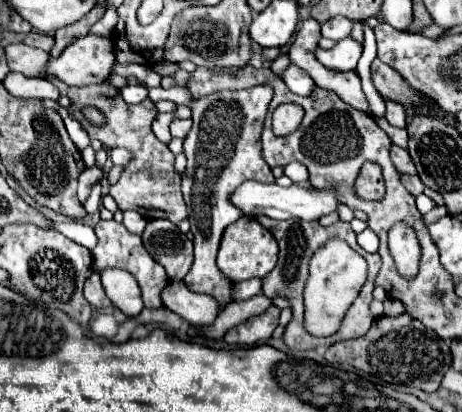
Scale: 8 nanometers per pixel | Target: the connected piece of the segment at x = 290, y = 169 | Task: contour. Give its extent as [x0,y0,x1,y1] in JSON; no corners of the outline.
[285,163,307,185]

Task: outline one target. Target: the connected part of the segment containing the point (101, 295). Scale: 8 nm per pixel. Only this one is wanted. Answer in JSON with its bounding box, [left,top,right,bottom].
[83,275,111,309]

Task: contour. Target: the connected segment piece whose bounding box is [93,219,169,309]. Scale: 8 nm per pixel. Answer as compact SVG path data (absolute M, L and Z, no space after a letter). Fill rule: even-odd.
M113 219L111 221L99 221L95 225L95 235L99 239L97 247L93 249L93 265L95 265L95 269L101 271L103 267L111 267L113 265L113 267L129 271L137 279L137 283L141 287L145 307L149 307L149 309L161 307L161 291L169 283L169 277L167 277L165 269L147 253L147 249L141 243L141 237L129 233L123 223L117 223Z

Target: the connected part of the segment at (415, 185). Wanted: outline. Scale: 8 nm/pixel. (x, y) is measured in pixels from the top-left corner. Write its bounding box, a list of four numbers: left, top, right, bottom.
[401,175,425,197]

